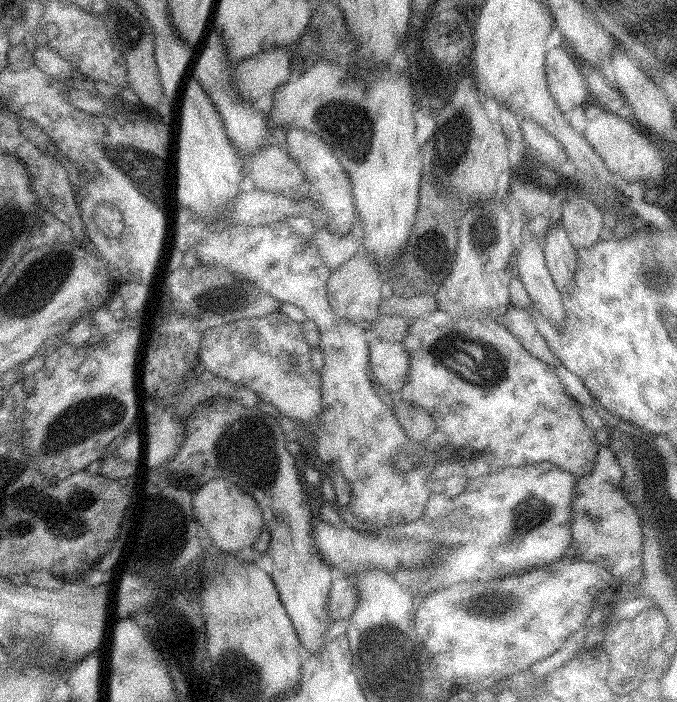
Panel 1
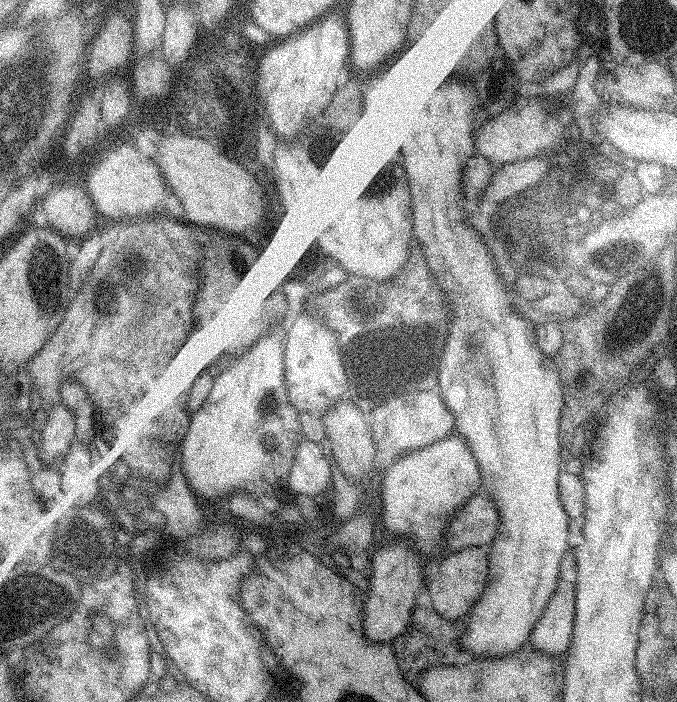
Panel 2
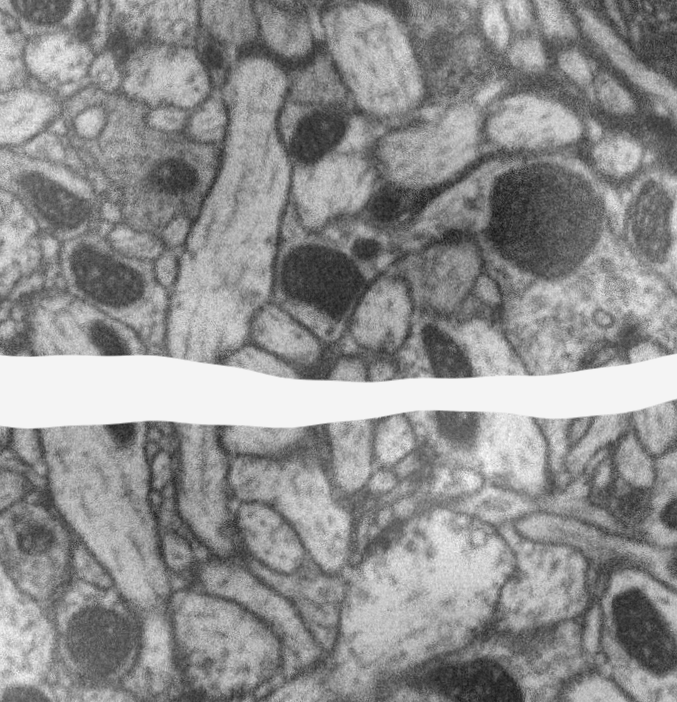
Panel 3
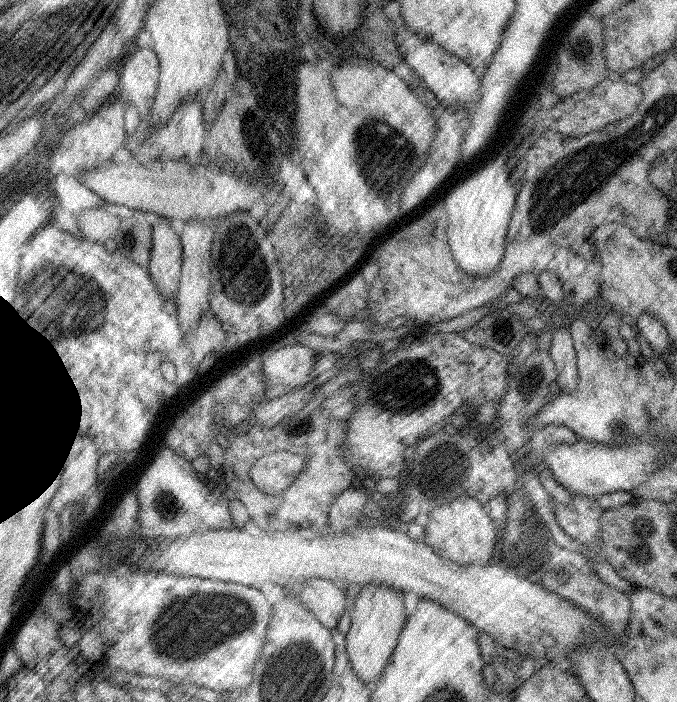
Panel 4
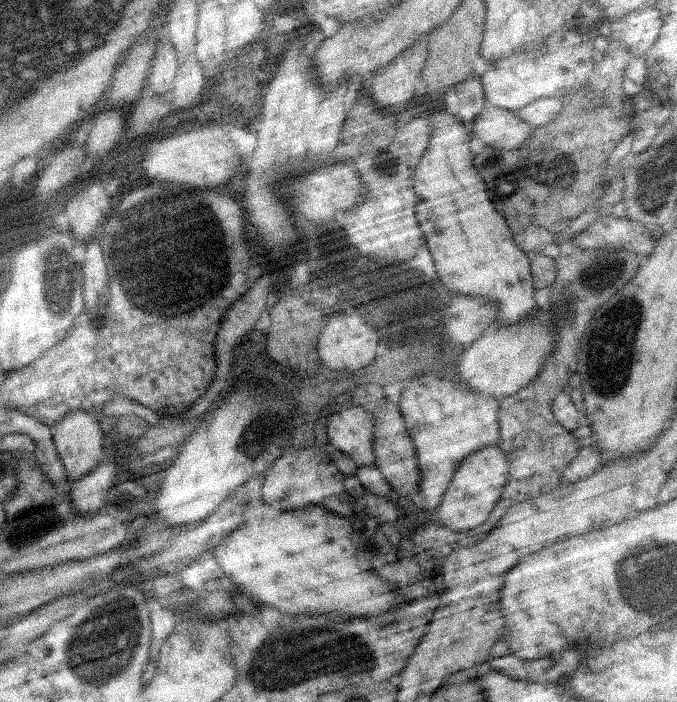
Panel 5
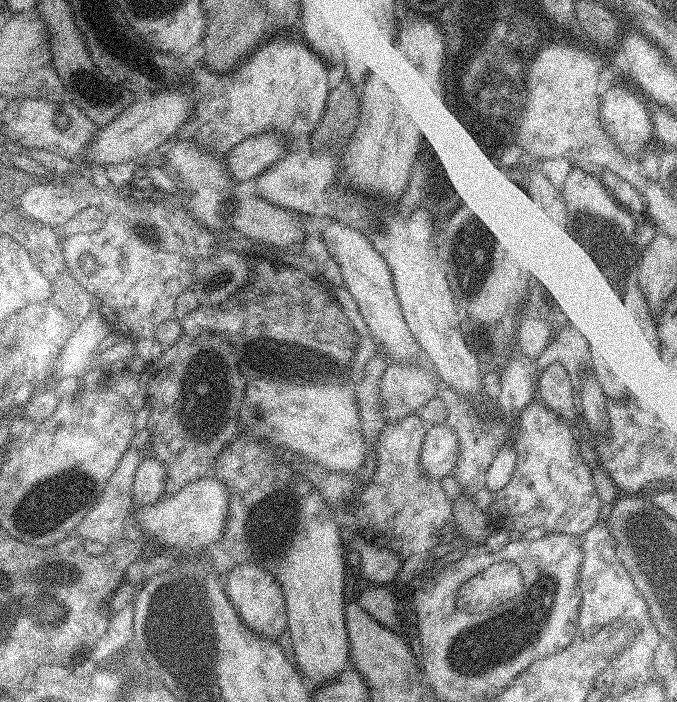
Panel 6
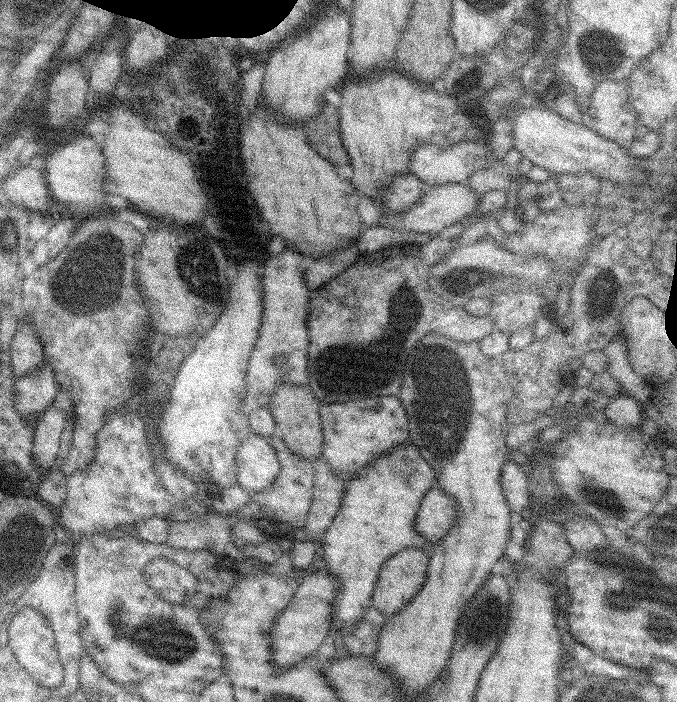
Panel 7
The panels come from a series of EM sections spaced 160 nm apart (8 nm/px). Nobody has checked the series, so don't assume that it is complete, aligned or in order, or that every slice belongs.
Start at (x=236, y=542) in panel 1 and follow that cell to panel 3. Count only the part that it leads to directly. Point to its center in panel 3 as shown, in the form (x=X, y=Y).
(x=267, y=536)

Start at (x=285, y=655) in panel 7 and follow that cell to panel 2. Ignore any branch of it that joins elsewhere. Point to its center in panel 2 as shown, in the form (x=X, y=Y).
(x=397, y=573)

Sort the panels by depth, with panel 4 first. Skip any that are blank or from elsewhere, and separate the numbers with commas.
4, 1, 6, 7, 2, 3, 5

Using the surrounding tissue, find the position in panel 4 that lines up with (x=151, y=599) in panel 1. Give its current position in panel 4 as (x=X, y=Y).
(x=536, y=626)

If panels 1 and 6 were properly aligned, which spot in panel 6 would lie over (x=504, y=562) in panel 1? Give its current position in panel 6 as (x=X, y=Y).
(x=534, y=628)

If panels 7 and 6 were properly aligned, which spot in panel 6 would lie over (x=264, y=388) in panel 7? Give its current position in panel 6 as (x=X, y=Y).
(x=423, y=391)

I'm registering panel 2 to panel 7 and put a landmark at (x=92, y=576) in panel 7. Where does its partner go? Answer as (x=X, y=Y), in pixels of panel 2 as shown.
(x=151, y=566)

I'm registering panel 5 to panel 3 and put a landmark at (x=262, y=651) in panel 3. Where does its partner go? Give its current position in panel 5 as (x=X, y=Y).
(x=495, y=615)

